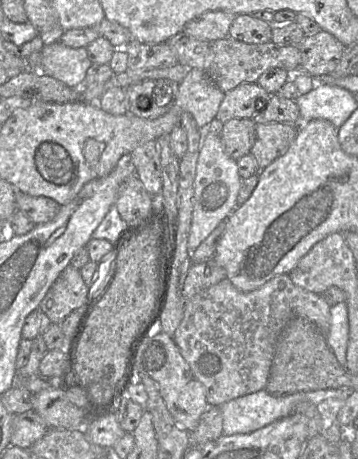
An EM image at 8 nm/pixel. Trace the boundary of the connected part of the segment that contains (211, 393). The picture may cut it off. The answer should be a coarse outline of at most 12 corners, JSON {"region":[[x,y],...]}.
{"region":[[224,278],[185,302],[173,340],[207,403],[265,389],[277,340],[321,294]]}

